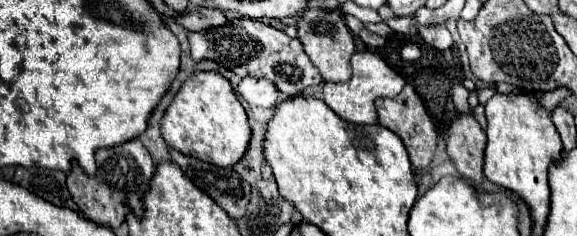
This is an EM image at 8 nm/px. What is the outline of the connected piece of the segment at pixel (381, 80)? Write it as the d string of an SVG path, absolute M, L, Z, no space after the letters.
M357 51L351 57L353 75L345 83L325 83L323 85L323 101L345 121L357 123L357 125L375 125L377 123L377 111L375 111L375 99L377 97L395 97L403 91L405 79L399 77L377 53L371 51Z

